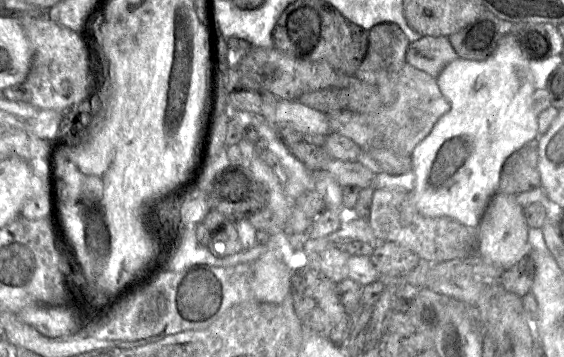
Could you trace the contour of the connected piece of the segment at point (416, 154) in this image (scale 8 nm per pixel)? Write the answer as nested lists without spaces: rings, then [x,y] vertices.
[[[508,33],[500,39],[495,51],[487,59],[474,61],[458,57],[442,70],[437,82],[450,104],[450,110],[438,119],[430,134],[411,154],[415,174],[411,200],[425,216],[449,217],[463,225],[478,227],[487,204],[498,192],[500,172],[505,160],[540,136],[538,117],[532,107],[535,88],[529,59],[516,37]]]

